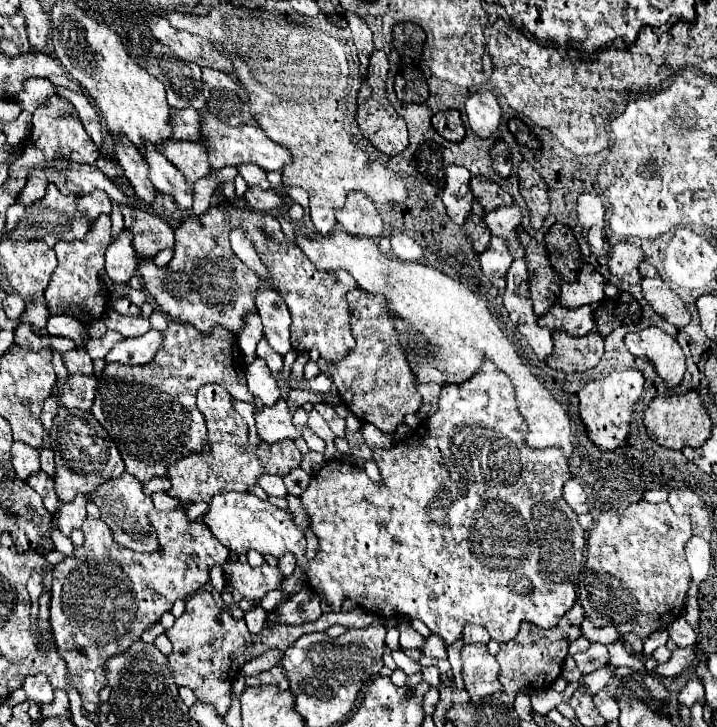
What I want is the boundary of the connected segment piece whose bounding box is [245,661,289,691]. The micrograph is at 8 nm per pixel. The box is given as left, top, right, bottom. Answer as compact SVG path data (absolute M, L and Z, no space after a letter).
M281 661L277 665L273 665L271 670L268 672L262 672L256 676L247 676L245 677L246 687L255 687L259 685L277 685L281 687L282 691L289 689L289 681L285 679L285 669L281 667Z

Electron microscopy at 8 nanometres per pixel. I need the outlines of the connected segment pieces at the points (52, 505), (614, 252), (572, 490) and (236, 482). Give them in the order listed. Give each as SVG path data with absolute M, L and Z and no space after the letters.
M37 471L33 473L29 479L27 479L29 487L33 487L41 499L43 499L43 505L49 513L55 513L59 509L59 501L57 501L57 493L55 493L55 481L49 479L43 471Z
M617 243L611 249L611 259L609 259L609 271L627 283L641 283L641 273L639 273L639 263L645 261L645 253L629 243Z
M569 479L563 487L563 497L565 501L577 511L577 513L587 513L589 511L589 503L587 503L587 493L583 491L583 487L575 481Z
M207 383L199 387L197 393L197 407L205 415L207 431L209 431L209 445L211 455L191 455L189 459L181 459L169 467L169 481L171 489L167 491L171 497L179 501L211 501L213 495L223 491L247 491L255 485L259 475L289 475L301 461L301 451L297 449L295 441L283 439L273 445L259 443L253 447L247 439L247 423L243 417L231 407L231 395L217 383Z

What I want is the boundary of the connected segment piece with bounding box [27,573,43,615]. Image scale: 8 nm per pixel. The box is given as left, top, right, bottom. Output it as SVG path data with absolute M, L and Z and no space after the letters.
M37 573L31 575L31 579L27 583L27 591L29 591L31 603L33 603L33 615L37 615L37 599L41 595L41 591L43 591L43 587L41 587L41 575L37 575Z

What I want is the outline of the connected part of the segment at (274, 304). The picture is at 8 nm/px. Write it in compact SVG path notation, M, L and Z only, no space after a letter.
M265 283L255 303L259 309L259 317L263 321L263 327L265 327L265 339L269 341L269 345L277 353L291 351L291 343L289 343L291 319L289 319L289 311L283 299L271 289L269 283Z

